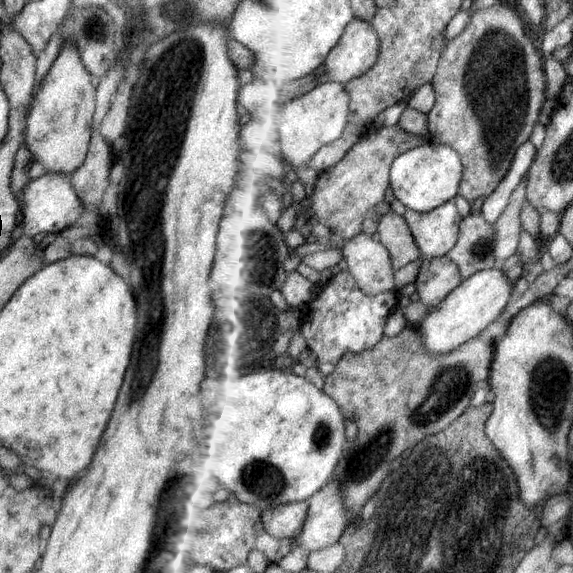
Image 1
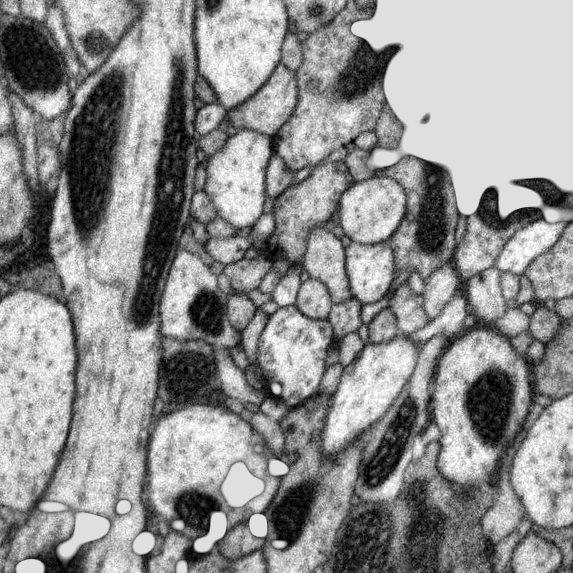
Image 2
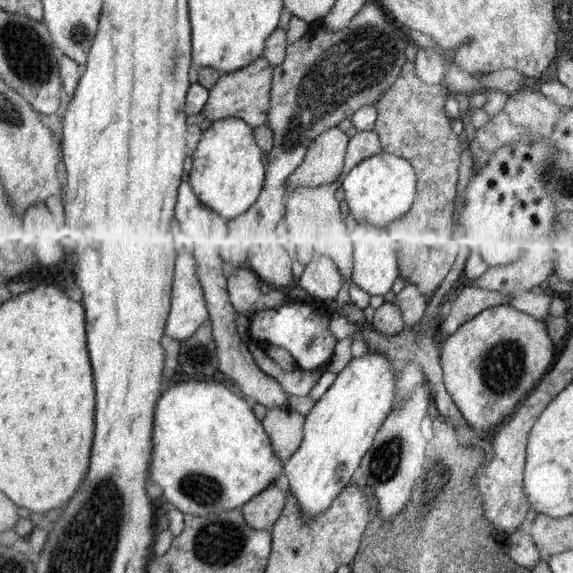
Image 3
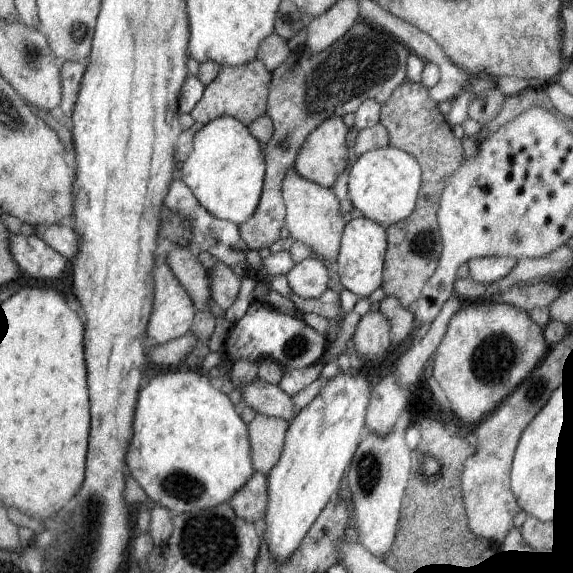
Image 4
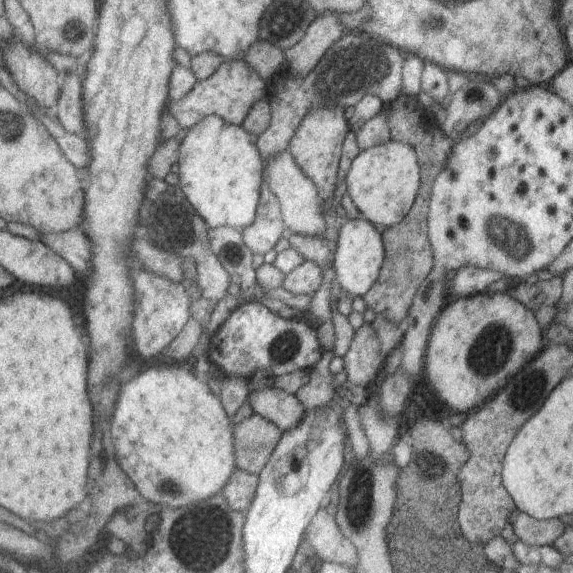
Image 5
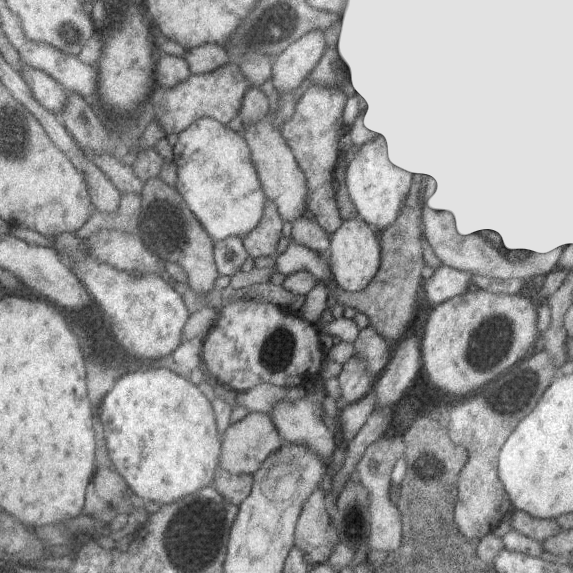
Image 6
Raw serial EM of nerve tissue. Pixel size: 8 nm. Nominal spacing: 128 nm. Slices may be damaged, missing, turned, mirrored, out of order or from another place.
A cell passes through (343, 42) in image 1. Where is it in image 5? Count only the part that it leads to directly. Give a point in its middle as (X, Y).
(232, 90)

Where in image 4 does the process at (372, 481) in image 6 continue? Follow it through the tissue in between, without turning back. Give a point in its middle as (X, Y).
(387, 401)

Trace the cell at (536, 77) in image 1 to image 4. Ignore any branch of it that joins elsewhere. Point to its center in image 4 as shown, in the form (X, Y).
(413, 124)

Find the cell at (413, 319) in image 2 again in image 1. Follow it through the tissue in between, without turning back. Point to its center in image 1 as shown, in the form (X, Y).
(472, 254)

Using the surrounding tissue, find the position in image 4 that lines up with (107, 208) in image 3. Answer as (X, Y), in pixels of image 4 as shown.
(112, 207)

